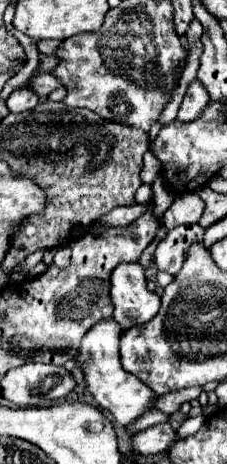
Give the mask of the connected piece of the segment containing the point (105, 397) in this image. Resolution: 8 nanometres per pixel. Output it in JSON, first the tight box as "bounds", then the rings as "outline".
{"bounds":[76,319,156,425],"outline":[[[114,319],[98,321],[98,325],[94,325],[94,329],[90,329],[90,333],[86,333],[86,337],[80,341],[76,365],[82,369],[86,389],[92,393],[96,403],[100,407],[108,409],[114,415],[116,423],[128,425],[130,421],[138,419],[142,413],[152,409],[156,395],[150,391],[150,387],[146,387],[142,381],[138,381],[138,377],[134,377],[132,373],[126,373],[122,369],[120,349],[118,349],[120,335],[122,335],[122,327]]]}

